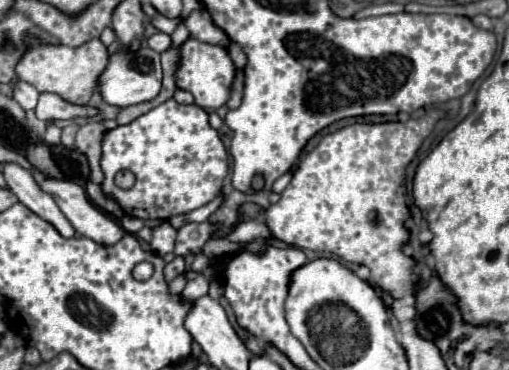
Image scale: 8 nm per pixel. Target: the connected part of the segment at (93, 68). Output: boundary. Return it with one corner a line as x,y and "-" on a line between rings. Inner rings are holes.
92,39
80,47
68,45
48,45
40,41
28,41
28,49
24,57
16,65
16,77
34,85
40,93
56,93
64,101
74,105
86,105
96,89
98,75
106,69
108,49
100,39

